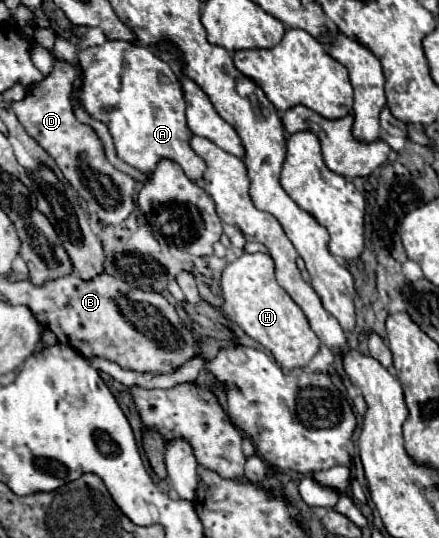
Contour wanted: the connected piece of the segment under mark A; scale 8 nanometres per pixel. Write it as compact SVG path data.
M118 40L78 50L76 58L84 74L80 104L92 118L108 126L120 160L140 172L154 172L156 164L168 158L180 164L190 180L204 176L204 160L190 148L192 134L186 128L180 80L164 60L146 46Z

